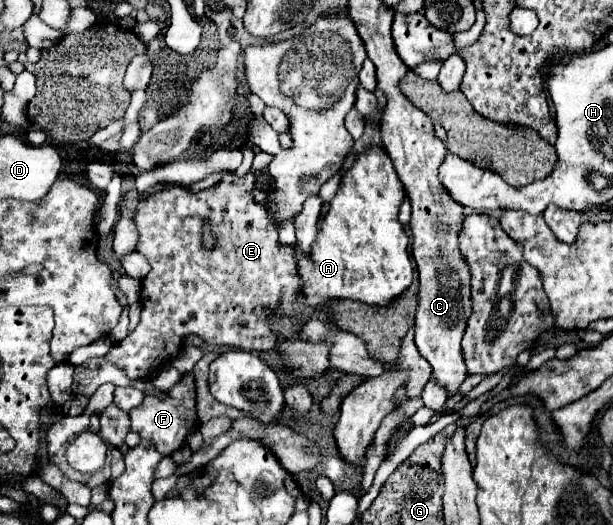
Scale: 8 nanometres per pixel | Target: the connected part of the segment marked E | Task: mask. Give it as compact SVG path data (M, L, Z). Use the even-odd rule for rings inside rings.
M227 172L221 184L197 194L191 194L187 186L171 184L155 192L153 196L141 198L135 214L135 224L141 232L139 252L151 264L151 272L143 280L141 290L141 322L137 324L135 332L131 332L121 344L115 344L107 354L107 360L119 366L131 382L147 378L151 376L151 372L161 370L167 364L167 358L169 362L175 360L181 348L183 334L195 334L211 346L227 344L247 352L267 352L275 346L275 336L263 320L261 306L273 304L287 308L289 312L299 312L297 300L301 298L301 280L295 272L295 252L291 246L277 244L277 228L265 212L263 204L255 202L249 196L251 188L255 188L255 174L249 172L247 176L237 178L233 172ZM207 218L217 236L215 250L205 250L201 246L201 228Z

